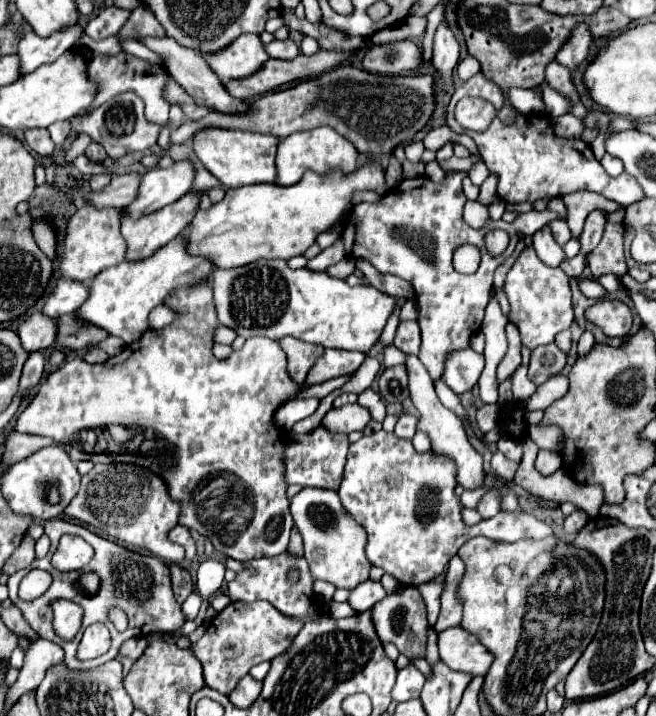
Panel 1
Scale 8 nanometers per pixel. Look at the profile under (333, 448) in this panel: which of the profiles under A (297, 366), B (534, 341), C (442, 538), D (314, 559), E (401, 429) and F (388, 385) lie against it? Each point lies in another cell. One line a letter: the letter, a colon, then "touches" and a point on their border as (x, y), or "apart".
A: apart
B: apart
C: touches (344, 466)
D: touches (320, 487)
E: apart
F: apart

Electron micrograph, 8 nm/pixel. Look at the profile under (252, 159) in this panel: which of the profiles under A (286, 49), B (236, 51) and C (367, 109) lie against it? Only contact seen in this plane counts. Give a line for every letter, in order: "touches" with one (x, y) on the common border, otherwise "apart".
A: apart
B: apart
C: touches (235, 129)

